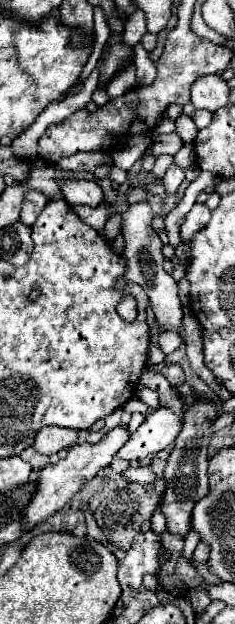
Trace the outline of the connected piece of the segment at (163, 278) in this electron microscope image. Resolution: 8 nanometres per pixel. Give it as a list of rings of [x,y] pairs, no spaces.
[[[135,203],[129,205],[129,209],[123,213],[123,223],[121,223],[121,235],[125,239],[125,247],[123,247],[123,257],[127,261],[125,267],[125,279],[133,281],[133,283],[143,283],[143,289],[153,305],[153,313],[157,317],[157,321],[165,327],[169,327],[171,331],[181,329],[181,319],[183,319],[183,311],[181,311],[181,301],[177,295],[177,281],[163,269],[163,253],[161,253],[161,239],[157,235],[157,231],[151,227],[153,221],[153,211],[149,207],[149,203]]]

